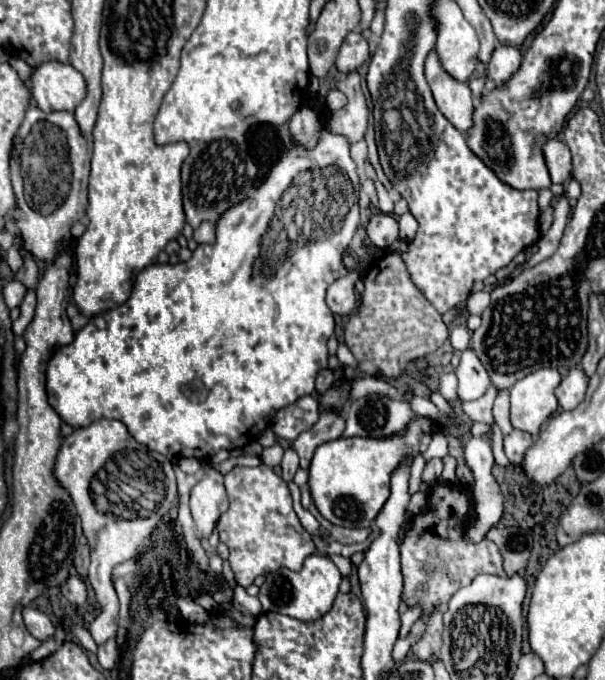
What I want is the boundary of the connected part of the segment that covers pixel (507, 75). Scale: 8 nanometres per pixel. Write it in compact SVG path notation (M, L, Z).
M501 45L493 51L493 57L487 65L487 75L497 83L497 85L503 85L503 81L509 81L519 65L521 65L521 53L519 49L515 47L509 47L509 45Z

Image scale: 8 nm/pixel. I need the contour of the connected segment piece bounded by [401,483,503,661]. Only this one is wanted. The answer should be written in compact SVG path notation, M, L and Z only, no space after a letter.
M433 483L429 491L429 509L413 517L407 525L405 539L401 543L401 573L405 581L405 589L401 601L411 609L415 605L421 607L421 615L427 615L427 625L417 643L411 645L411 653L419 661L431 661L439 657L439 649L443 643L443 613L447 609L453 593L473 581L473 577L481 573L503 575L503 557L499 547L483 539L479 543L471 543L465 537L465 521L473 513L471 493L465 489L455 489L451 483Z

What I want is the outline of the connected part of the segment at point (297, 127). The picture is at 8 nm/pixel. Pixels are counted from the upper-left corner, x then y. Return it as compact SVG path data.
M303 105L289 121L289 133L291 141L295 145L303 145L305 149L313 149L315 141L319 137L319 129L323 129L317 113Z

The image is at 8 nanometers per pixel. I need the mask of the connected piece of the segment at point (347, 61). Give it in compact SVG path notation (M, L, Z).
M353 31L343 41L335 67L339 73L351 73L351 71L359 69L367 59L369 59L369 45L363 35Z

